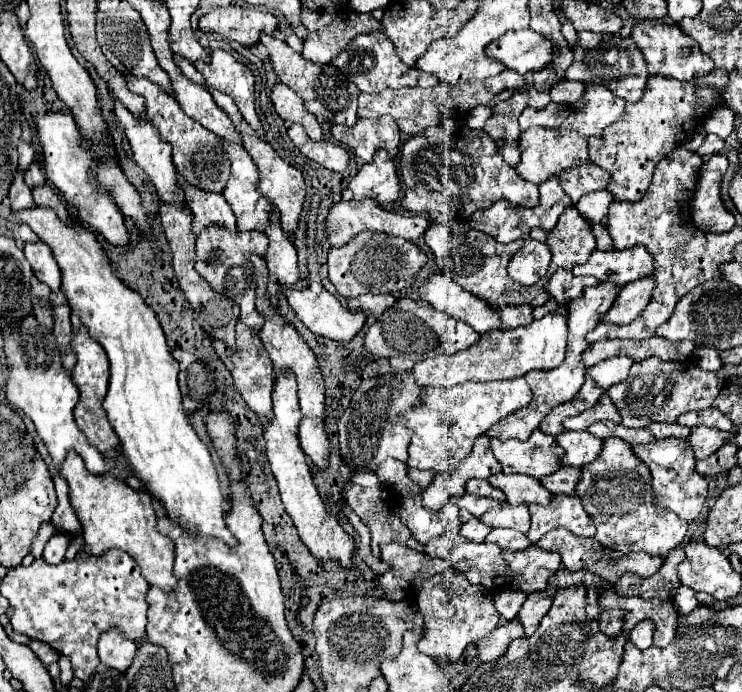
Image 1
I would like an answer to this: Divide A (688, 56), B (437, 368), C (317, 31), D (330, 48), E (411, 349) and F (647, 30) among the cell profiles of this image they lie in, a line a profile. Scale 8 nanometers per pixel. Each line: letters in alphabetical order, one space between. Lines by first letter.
A F
B
C D
E

